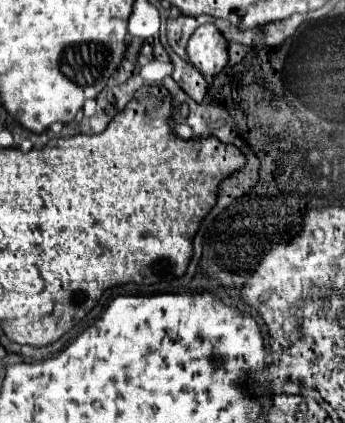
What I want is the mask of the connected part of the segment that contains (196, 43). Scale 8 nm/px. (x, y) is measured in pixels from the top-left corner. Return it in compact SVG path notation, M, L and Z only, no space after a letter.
M206 23L196 29L196 33L188 41L186 51L190 63L204 77L218 75L228 63L228 43L212 23Z

